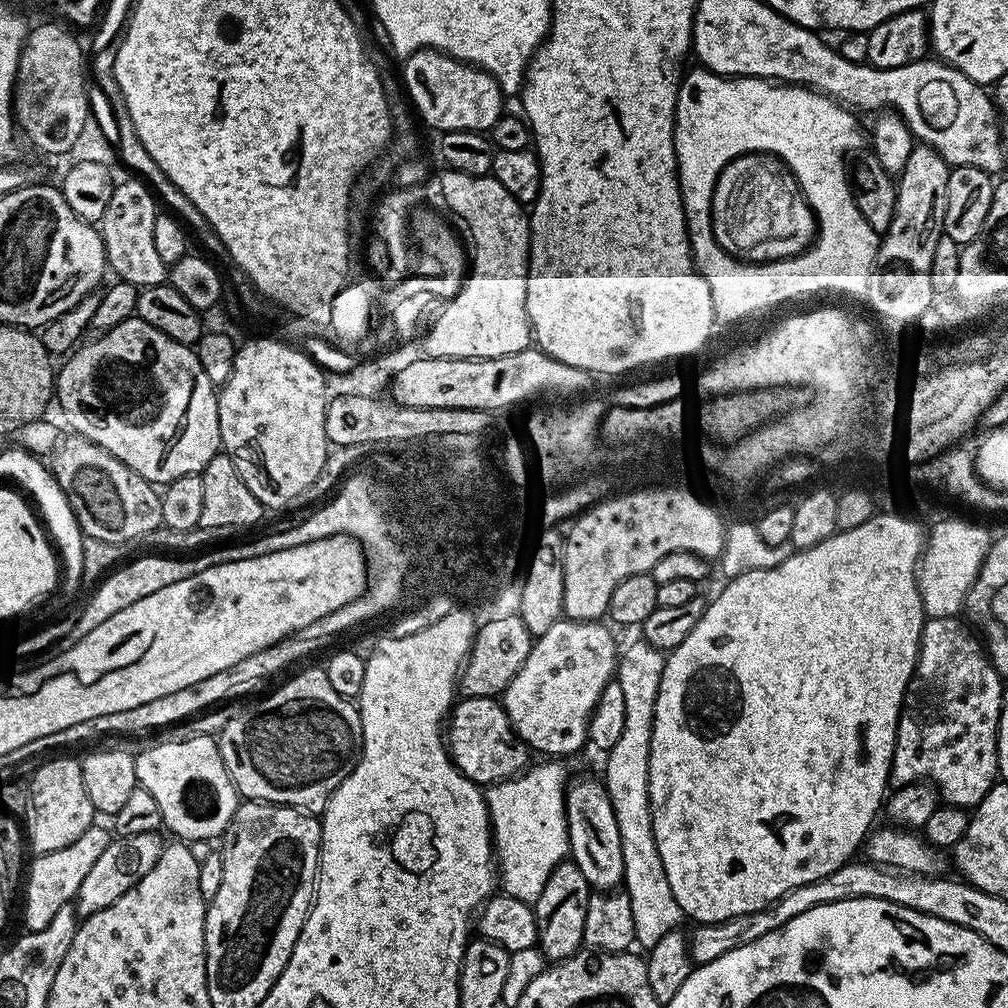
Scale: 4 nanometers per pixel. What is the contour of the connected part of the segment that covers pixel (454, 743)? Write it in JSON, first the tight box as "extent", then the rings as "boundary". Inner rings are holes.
{"extent":[446,696,530,786],"boundary":[[[464,696],[455,701],[446,721],[446,747],[456,769],[481,786],[513,779],[530,764],[528,745],[514,730],[503,703],[491,696]]]}

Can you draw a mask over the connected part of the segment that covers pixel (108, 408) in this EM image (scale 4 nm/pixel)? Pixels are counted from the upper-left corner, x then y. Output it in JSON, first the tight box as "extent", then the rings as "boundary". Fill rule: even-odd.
{"extent":[54,318,222,486],"boundary":[[[139,318],[118,322],[118,326],[101,331],[97,336],[100,336],[97,340],[90,341],[91,339],[89,339],[87,342],[81,343],[61,363],[65,363],[61,368],[59,365],[54,376],[54,396],[58,404],[60,400],[60,408],[64,411],[64,420],[72,427],[69,429],[75,435],[84,436],[90,442],[102,446],[102,450],[110,450],[110,454],[114,454],[114,458],[126,462],[126,466],[130,466],[130,470],[134,470],[139,476],[149,480],[153,486],[163,486],[174,482],[174,478],[203,472],[206,462],[210,462],[210,458],[214,458],[221,451],[222,445],[218,426],[218,402],[216,401],[218,392],[210,382],[206,370],[202,370],[202,362],[198,362],[195,351],[189,345],[179,344],[174,338],[162,334],[162,330],[150,326],[145,320]]]}

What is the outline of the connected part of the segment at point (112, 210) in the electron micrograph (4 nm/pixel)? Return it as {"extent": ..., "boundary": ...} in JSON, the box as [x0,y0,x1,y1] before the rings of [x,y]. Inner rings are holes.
{"extent":[98,178,169,290],"boundary":[[[131,178],[113,187],[106,214],[98,222],[98,231],[104,243],[104,253],[108,268],[116,280],[125,280],[138,290],[153,288],[168,279],[169,265],[162,262],[158,249],[154,246],[154,222],[158,215],[157,197],[153,189],[143,179]]]}

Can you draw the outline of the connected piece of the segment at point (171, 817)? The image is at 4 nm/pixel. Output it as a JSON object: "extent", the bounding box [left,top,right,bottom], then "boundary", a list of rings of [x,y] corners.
{"extent":[135,736,238,842],"boundary":[[[195,736],[178,742],[153,744],[153,748],[135,753],[136,778],[139,787],[150,790],[151,796],[157,800],[158,810],[162,810],[163,827],[169,828],[176,835],[173,837],[184,842],[212,840],[215,836],[216,839],[223,837],[224,831],[228,829],[228,824],[237,810],[238,793],[222,762],[219,743],[210,736]]]}

